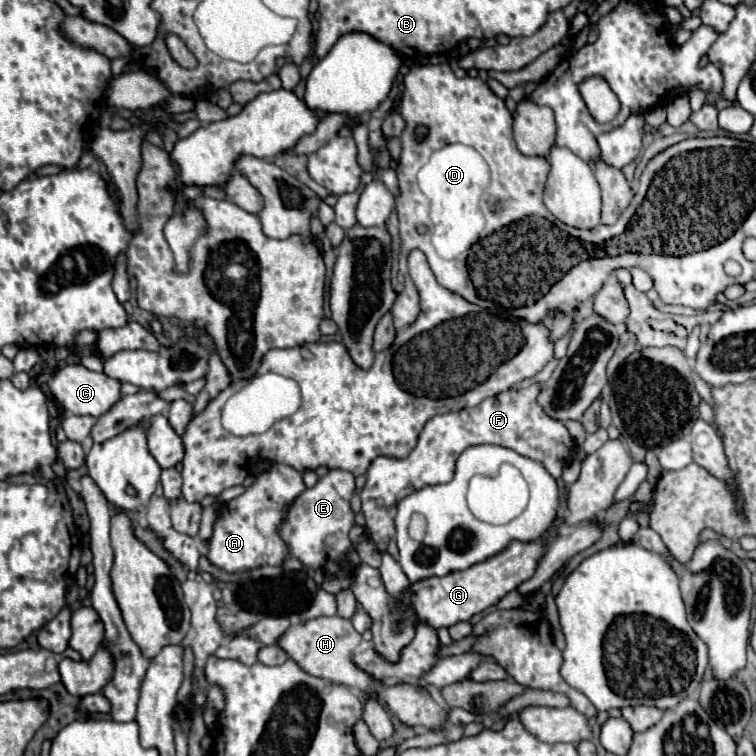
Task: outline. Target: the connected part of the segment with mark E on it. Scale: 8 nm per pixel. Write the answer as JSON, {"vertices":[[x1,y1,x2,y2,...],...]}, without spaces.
{"vertices":[[329,470,313,488,307,488,297,502,287,510,285,522,281,524,281,538,287,542,291,556,299,558,305,570,321,568,327,574,333,574,341,566,341,558,345,556,349,566,359,564,359,556,351,546,347,534,353,528,353,512,349,500,355,492,355,476,345,470]]}

